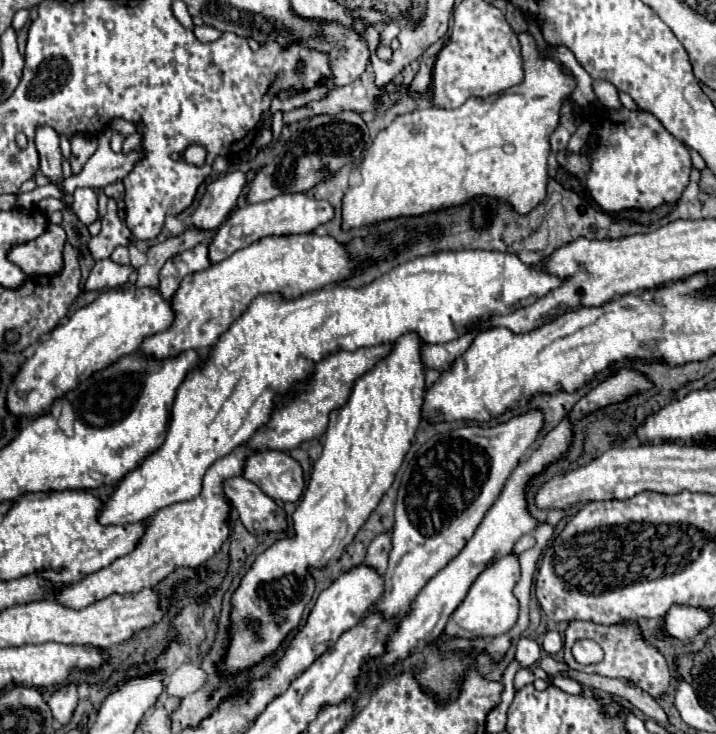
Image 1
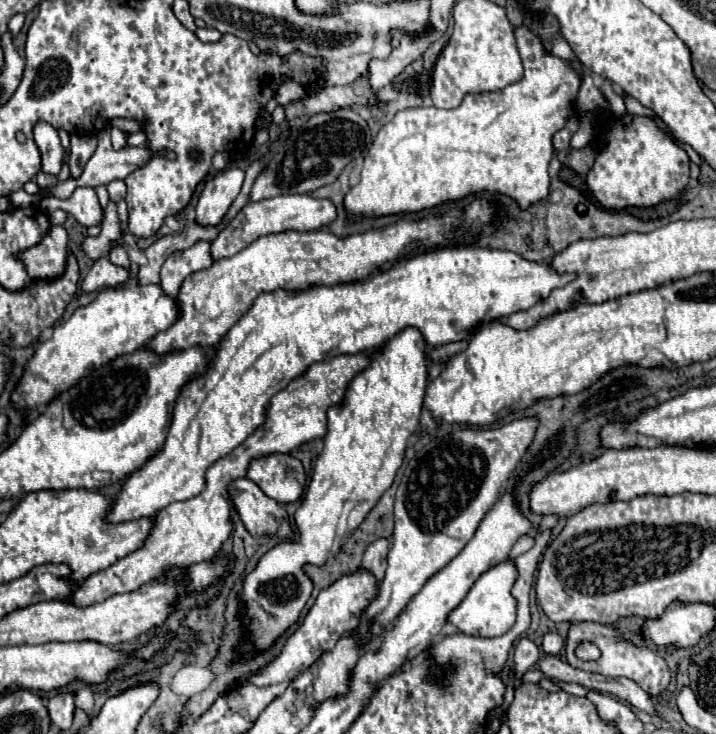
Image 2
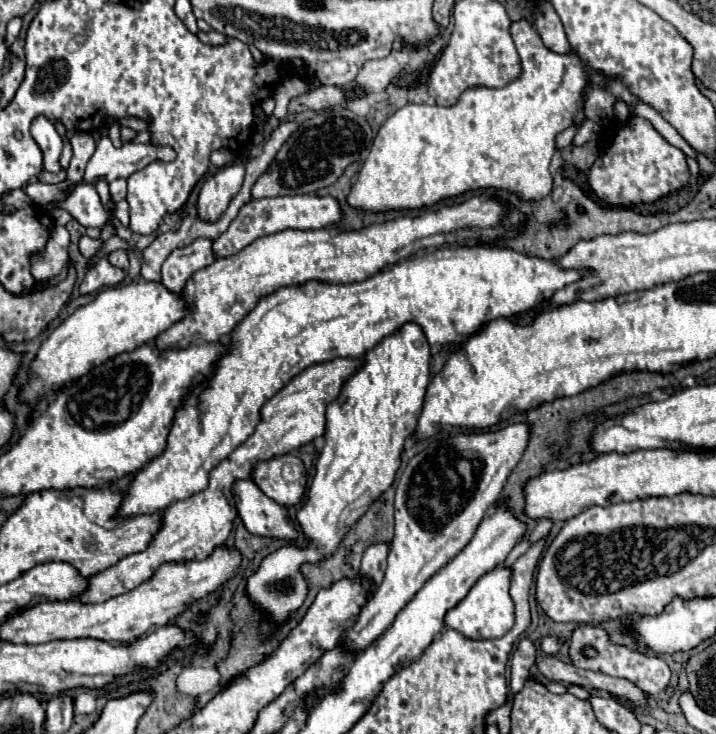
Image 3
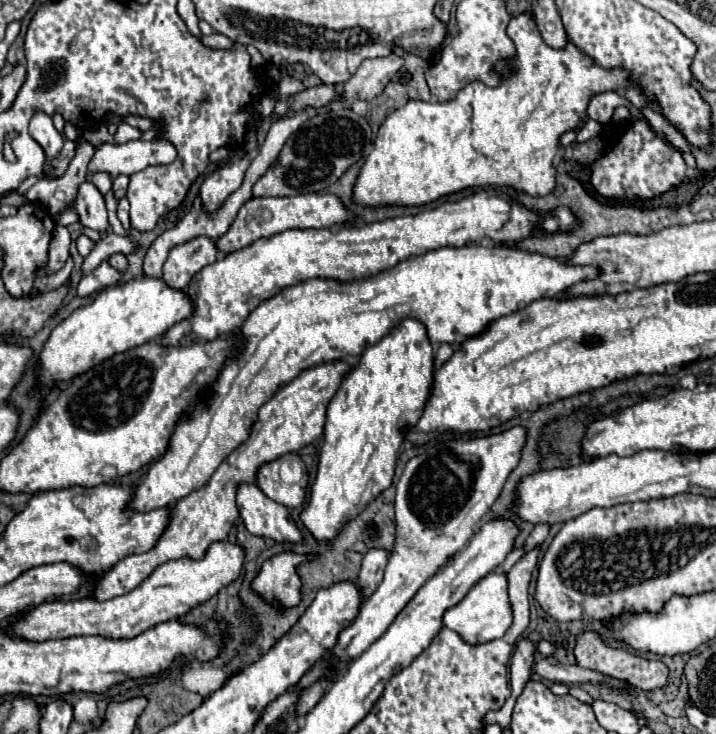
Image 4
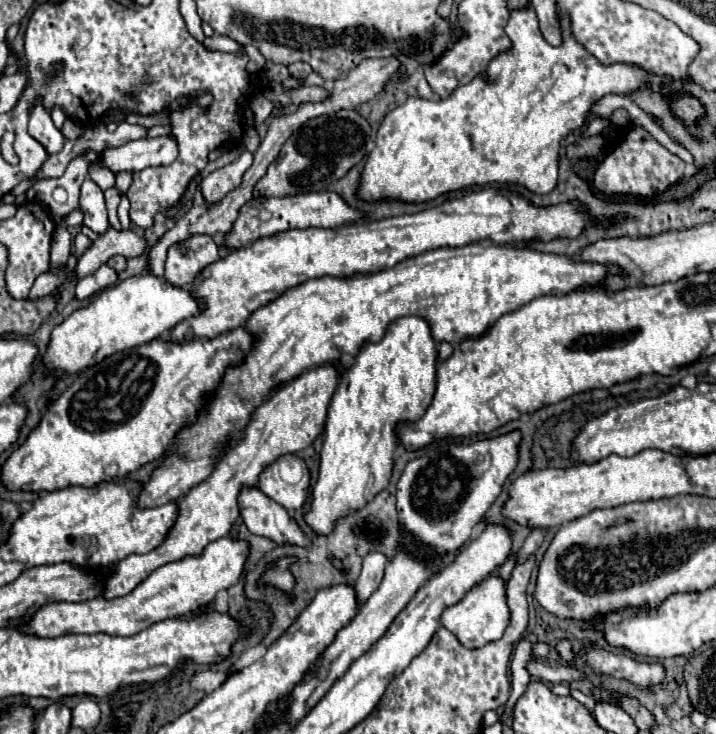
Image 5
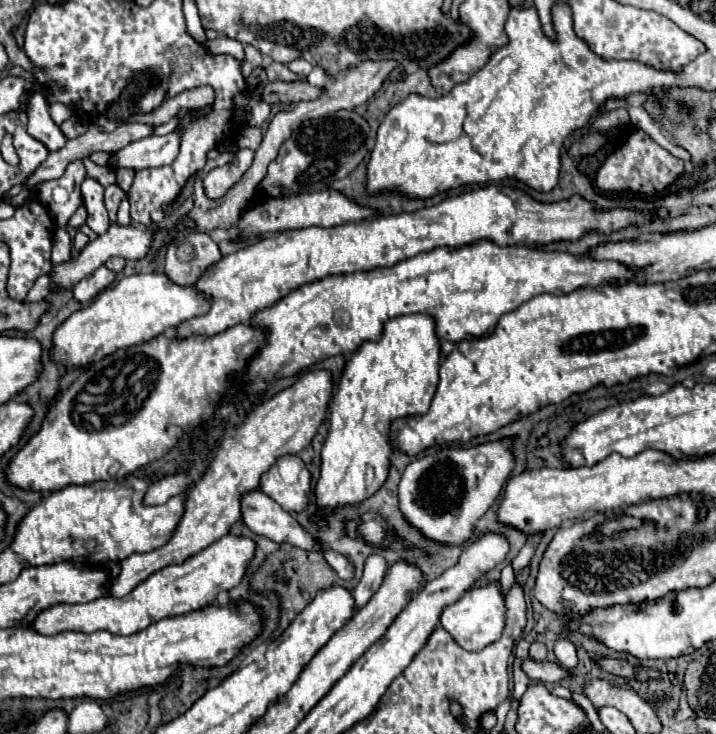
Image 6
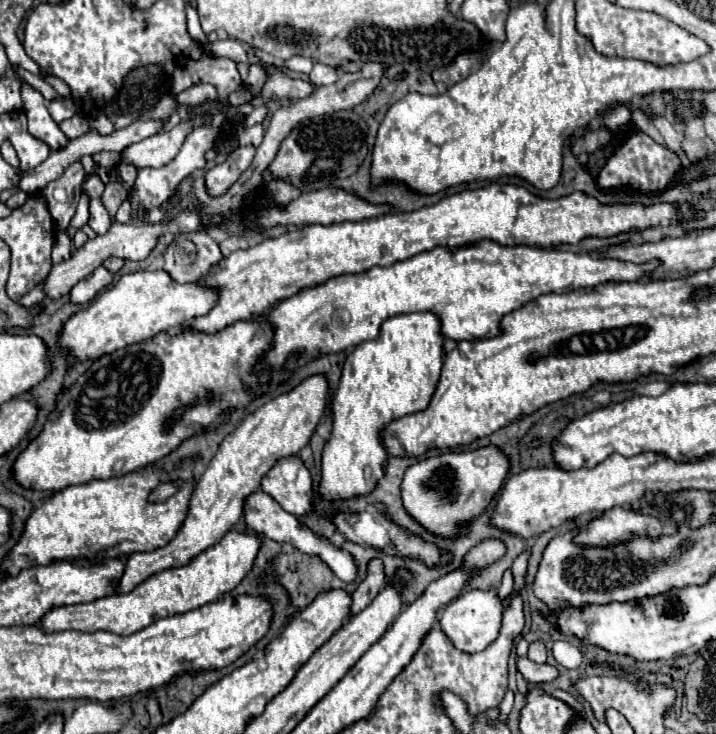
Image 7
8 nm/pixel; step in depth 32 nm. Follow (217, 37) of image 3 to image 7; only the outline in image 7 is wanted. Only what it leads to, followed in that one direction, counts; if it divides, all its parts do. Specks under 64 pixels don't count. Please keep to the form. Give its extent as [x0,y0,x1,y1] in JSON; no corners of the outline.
[210,40,248,62]

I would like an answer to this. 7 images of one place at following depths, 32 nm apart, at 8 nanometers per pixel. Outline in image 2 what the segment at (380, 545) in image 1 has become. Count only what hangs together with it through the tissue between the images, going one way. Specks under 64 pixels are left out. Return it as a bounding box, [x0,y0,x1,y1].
[362,538,390,582]

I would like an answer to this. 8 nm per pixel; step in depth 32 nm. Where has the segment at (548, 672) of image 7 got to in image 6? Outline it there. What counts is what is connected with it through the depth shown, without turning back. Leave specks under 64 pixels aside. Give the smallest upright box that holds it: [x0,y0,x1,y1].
[522,658,566,682]

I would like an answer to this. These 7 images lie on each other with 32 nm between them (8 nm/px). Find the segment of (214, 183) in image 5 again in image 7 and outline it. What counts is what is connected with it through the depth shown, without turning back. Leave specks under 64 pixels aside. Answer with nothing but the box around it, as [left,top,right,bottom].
[206,146,256,196]

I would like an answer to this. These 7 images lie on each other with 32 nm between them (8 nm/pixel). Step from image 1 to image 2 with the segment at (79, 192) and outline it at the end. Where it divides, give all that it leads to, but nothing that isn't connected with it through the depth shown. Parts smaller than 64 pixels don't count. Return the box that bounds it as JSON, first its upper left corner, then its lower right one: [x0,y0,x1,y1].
[39,188,104,226]

